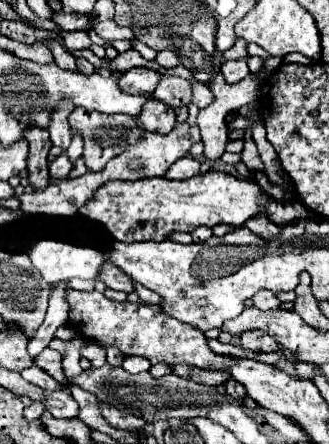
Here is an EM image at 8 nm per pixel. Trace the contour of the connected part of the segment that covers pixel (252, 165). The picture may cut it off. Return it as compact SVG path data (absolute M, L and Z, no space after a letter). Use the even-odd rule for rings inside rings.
M250 129L245 130L242 162L244 162L244 164L246 164L246 168L250 168L250 170L260 170L260 172L264 172L262 160L260 156L256 154L256 144L254 144L254 140L252 140L252 133Z

